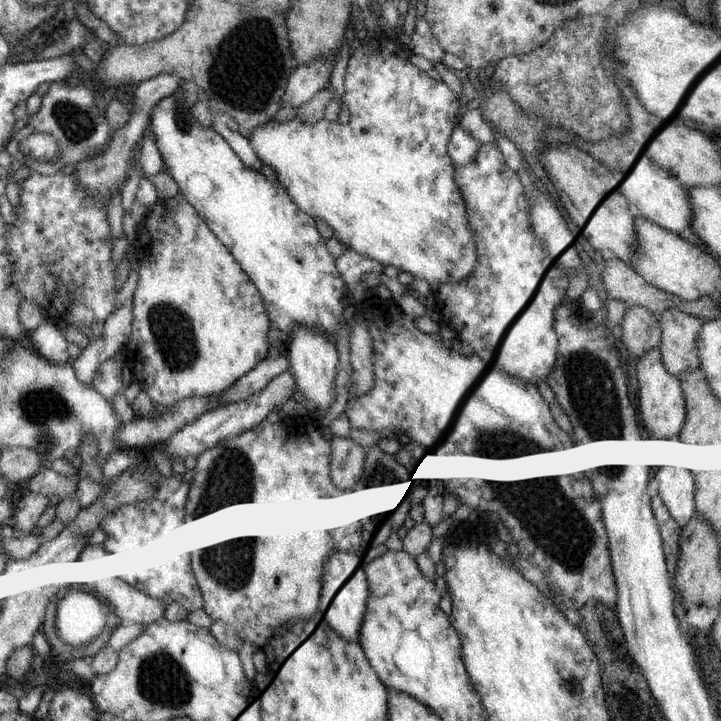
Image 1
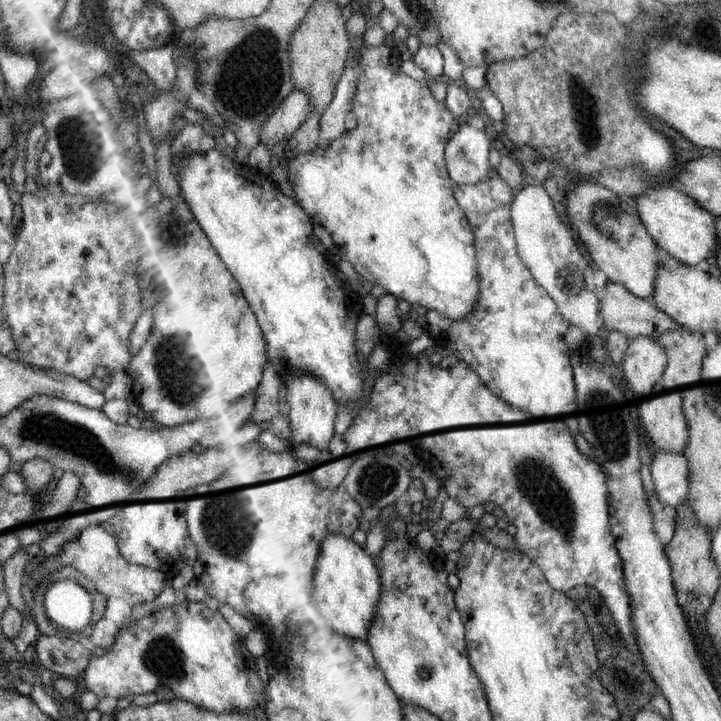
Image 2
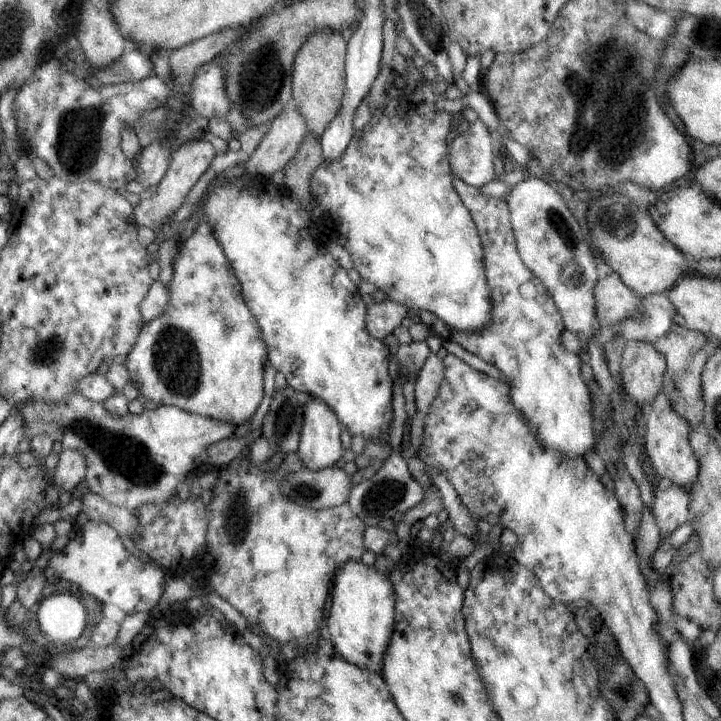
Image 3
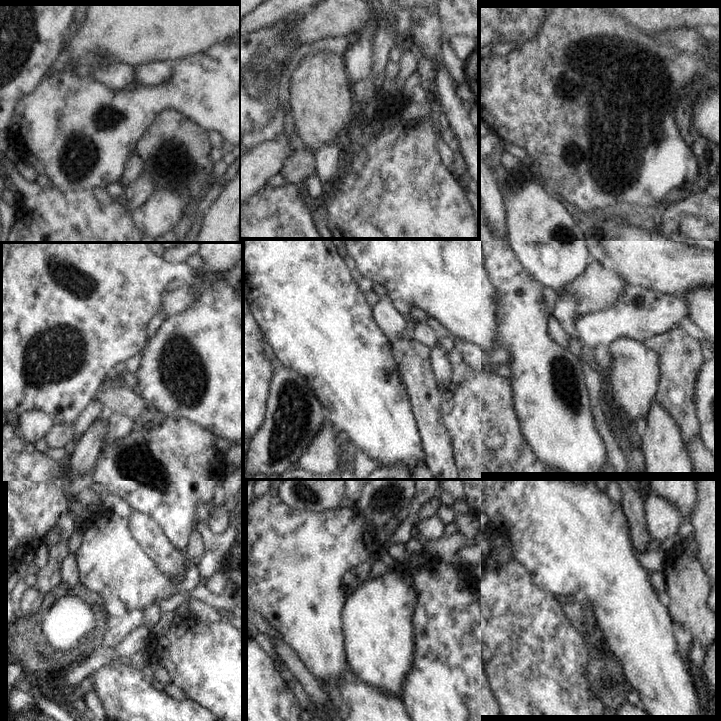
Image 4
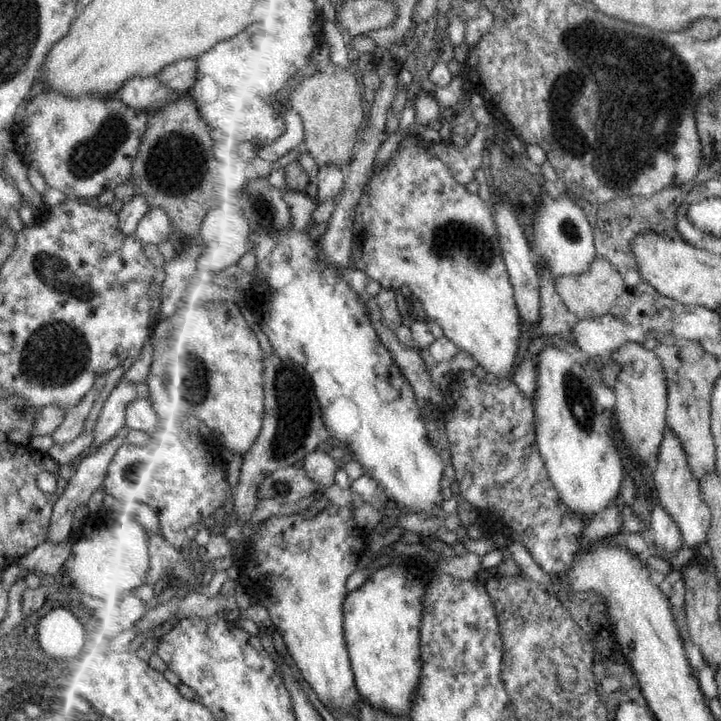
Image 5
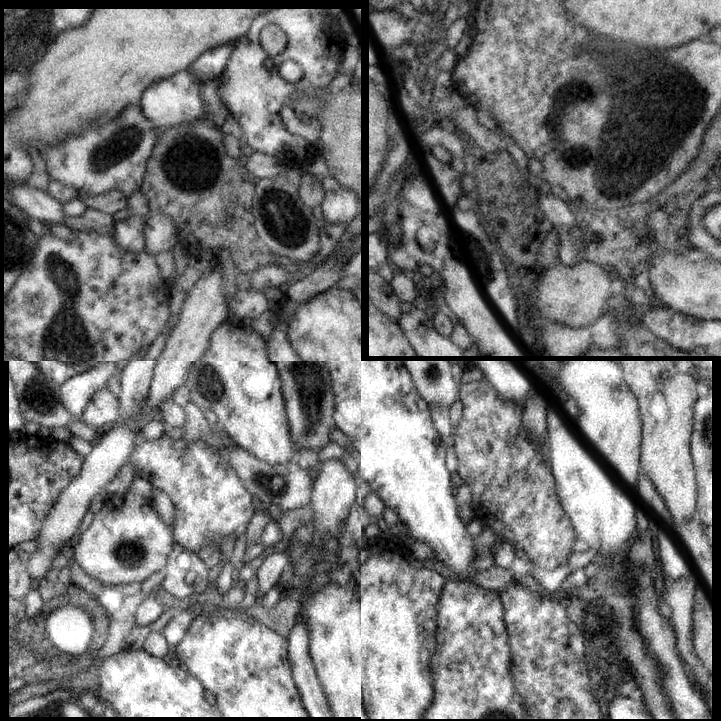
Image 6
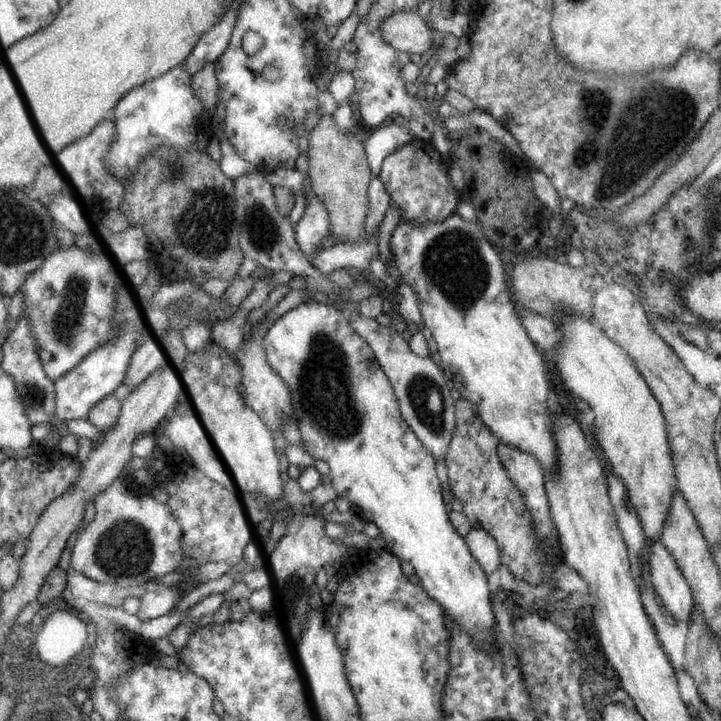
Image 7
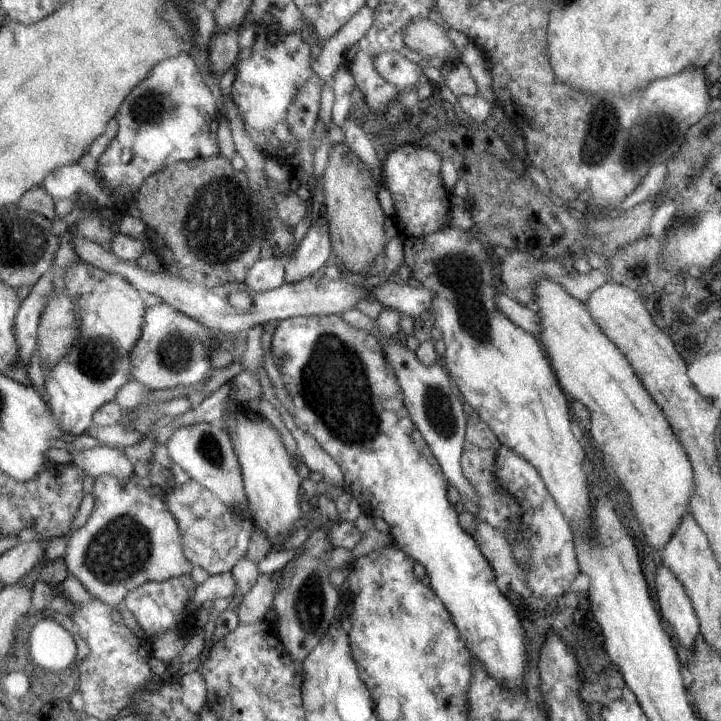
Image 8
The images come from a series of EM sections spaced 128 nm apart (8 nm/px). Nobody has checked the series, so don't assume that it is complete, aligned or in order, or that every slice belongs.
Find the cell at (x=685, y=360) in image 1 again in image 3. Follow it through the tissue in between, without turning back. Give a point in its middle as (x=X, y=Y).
(x=685, y=350)

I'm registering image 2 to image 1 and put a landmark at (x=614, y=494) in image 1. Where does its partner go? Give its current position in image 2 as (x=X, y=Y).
(x=612, y=470)

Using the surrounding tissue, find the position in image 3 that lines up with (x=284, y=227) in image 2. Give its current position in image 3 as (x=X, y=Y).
(x=286, y=227)

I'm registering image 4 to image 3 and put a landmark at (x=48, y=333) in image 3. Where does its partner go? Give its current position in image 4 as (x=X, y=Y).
(x=51, y=336)

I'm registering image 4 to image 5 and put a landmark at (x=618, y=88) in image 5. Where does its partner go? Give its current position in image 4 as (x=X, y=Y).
(x=614, y=101)

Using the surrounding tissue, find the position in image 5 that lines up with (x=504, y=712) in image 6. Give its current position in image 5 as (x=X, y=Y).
(x=508, y=713)

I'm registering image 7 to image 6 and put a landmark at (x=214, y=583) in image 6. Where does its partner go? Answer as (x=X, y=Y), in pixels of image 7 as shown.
(x=212, y=585)

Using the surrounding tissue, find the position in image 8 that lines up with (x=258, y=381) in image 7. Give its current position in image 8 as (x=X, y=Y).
(x=268, y=376)

